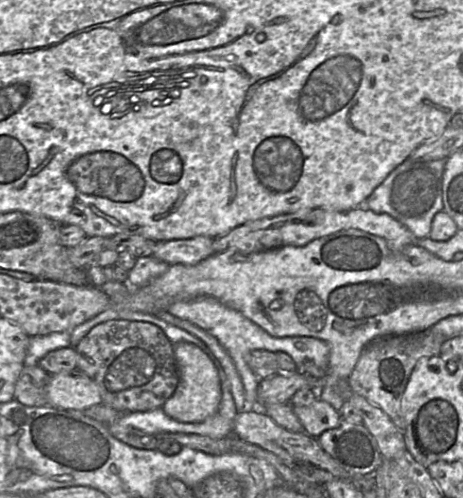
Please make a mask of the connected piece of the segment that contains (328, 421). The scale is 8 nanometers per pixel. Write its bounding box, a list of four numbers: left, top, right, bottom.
[293,399,342,438]

